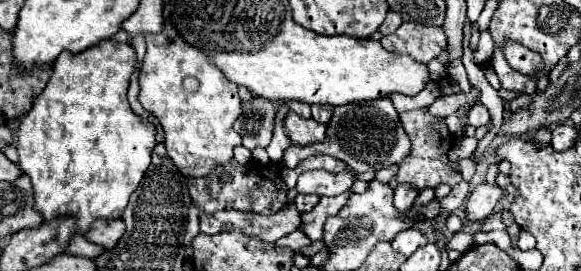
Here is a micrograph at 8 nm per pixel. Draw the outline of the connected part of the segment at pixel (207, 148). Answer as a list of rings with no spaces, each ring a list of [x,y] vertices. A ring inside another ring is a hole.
[[[168,16],[164,20],[164,30],[158,34],[148,34],[146,44],[148,52],[138,76],[138,100],[160,120],[166,134],[166,152],[176,168],[184,176],[206,176],[216,166],[230,162],[234,146],[240,144],[240,134],[232,128],[240,114],[238,86],[230,82],[214,66],[214,62],[206,58],[206,54],[194,46],[188,46],[188,42],[182,42],[180,32],[168,22]],[[188,76],[200,82],[198,90],[192,94],[188,94],[182,86]]]

